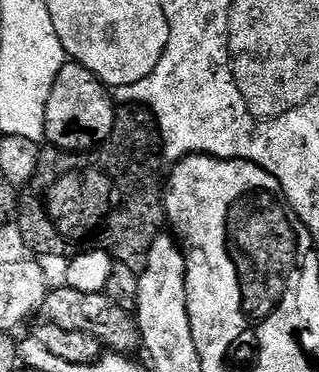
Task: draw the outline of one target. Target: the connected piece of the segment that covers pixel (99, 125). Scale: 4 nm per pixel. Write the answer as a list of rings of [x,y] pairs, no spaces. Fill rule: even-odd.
[[[68,60],[64,62],[61,72],[57,72],[57,80],[49,92],[43,125],[46,141],[56,150],[68,152],[94,150],[111,134],[116,109],[116,103],[108,87],[84,66]]]

